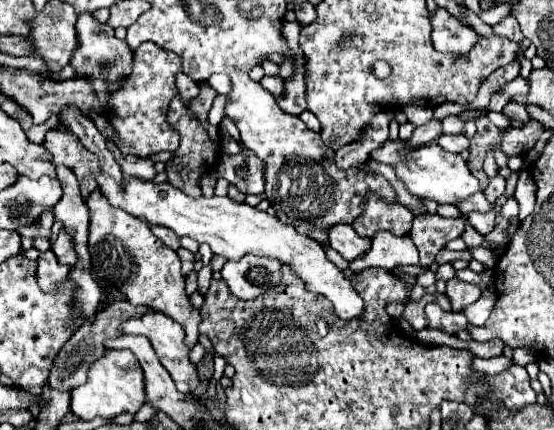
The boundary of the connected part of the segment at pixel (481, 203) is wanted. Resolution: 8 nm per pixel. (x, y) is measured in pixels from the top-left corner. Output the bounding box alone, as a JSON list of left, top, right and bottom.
[457,192,495,215]

